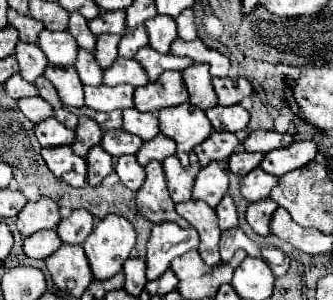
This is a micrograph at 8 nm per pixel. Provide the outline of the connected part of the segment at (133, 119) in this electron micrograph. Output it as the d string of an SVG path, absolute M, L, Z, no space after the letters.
M136 109L124 111L124 129L128 133L138 135L144 141L154 139L160 133L158 117L154 113L142 113L142 111L136 111Z

